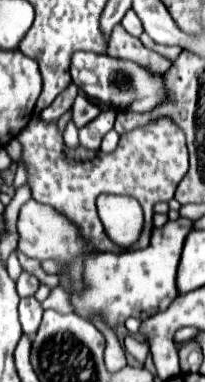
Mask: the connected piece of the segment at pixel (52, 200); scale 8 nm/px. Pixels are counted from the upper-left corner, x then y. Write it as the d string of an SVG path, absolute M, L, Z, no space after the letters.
M33 118L25 130L21 130L17 140L23 146L19 162L27 168L27 184L31 188L33 200L55 208L59 214L65 214L79 228L79 236L85 240L85 254L121 252L119 246L107 238L103 224L97 218L97 196L127 194L137 198L145 212L145 226L135 248L147 248L153 230L153 206L157 202L169 202L177 184L189 170L185 136L169 118L161 118L145 128L121 136L119 146L109 154L101 150L89 150L81 144L77 148L69 148L57 122L45 122L37 118Z

